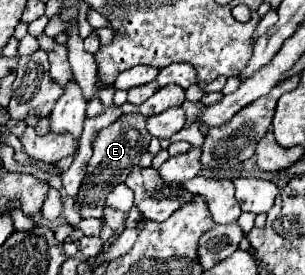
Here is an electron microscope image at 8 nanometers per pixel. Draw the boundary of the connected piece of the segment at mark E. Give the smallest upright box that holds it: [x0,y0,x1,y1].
[78,112,152,218]

